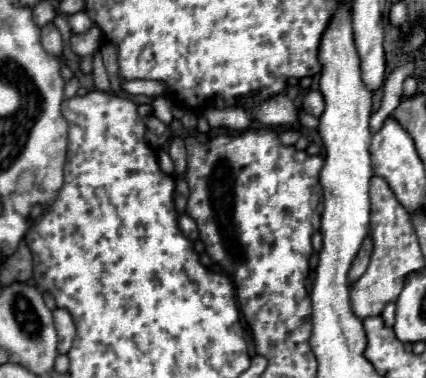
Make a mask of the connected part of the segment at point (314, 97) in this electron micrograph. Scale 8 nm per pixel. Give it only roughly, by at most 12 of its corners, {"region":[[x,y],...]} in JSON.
{"region":[[318,90],[308,92],[302,108],[320,118],[324,112],[324,98]]}

